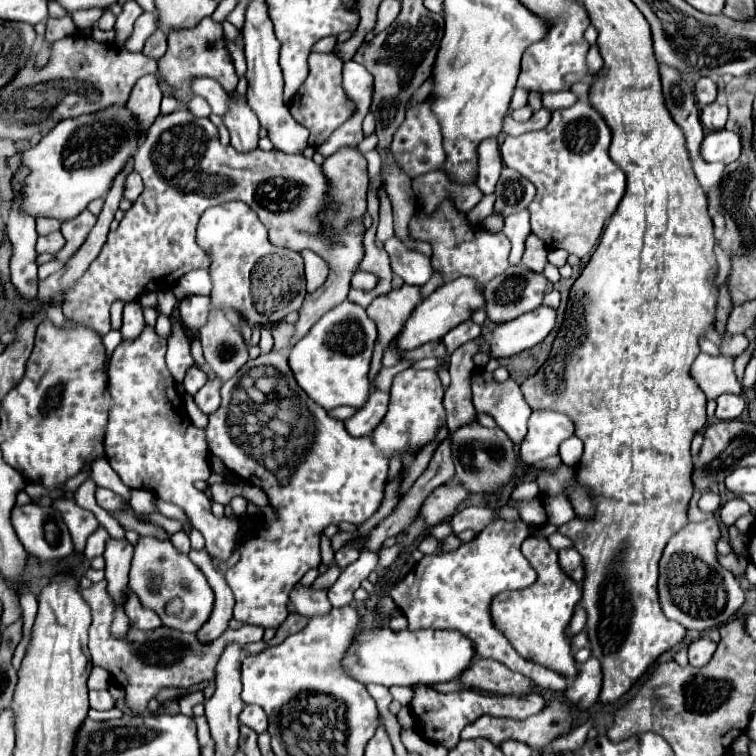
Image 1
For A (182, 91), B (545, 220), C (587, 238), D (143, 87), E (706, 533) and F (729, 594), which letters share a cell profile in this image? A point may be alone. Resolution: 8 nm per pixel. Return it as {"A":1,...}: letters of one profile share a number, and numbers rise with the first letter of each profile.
{"A":1,"B":2,"C":2,"D":3,"E":4,"F":4}

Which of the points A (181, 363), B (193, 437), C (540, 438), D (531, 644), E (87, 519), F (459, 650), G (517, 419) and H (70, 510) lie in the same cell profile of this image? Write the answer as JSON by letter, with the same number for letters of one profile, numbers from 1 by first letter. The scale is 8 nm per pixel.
{"A":1,"B":2,"C":3,"D":4,"E":5,"F":6,"G":7,"H":5}

